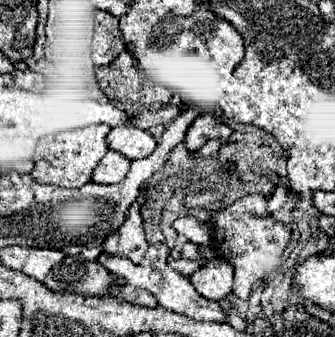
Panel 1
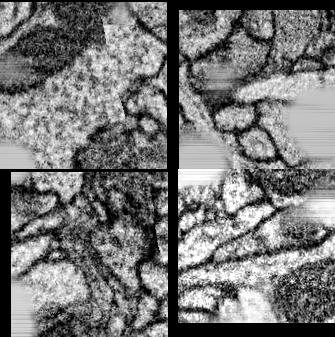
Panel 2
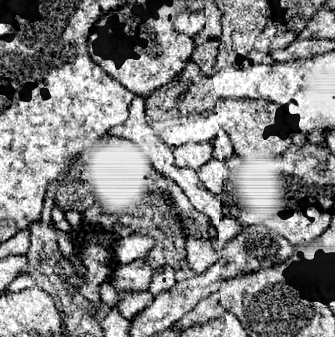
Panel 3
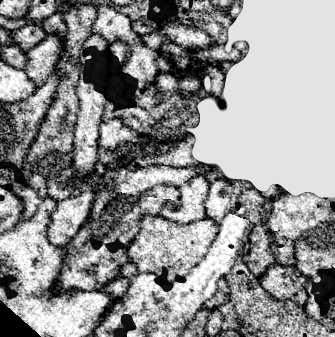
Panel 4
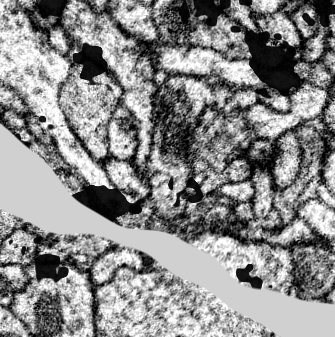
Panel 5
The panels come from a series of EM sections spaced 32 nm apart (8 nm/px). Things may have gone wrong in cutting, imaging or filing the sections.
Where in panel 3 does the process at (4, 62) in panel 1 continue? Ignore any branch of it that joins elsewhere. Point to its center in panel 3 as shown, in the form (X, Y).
(324, 26)

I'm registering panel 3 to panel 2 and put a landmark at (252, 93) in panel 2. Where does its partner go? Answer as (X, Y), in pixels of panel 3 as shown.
(209, 128)

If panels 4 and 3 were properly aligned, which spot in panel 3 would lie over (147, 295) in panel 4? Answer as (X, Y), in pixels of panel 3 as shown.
(304, 112)

